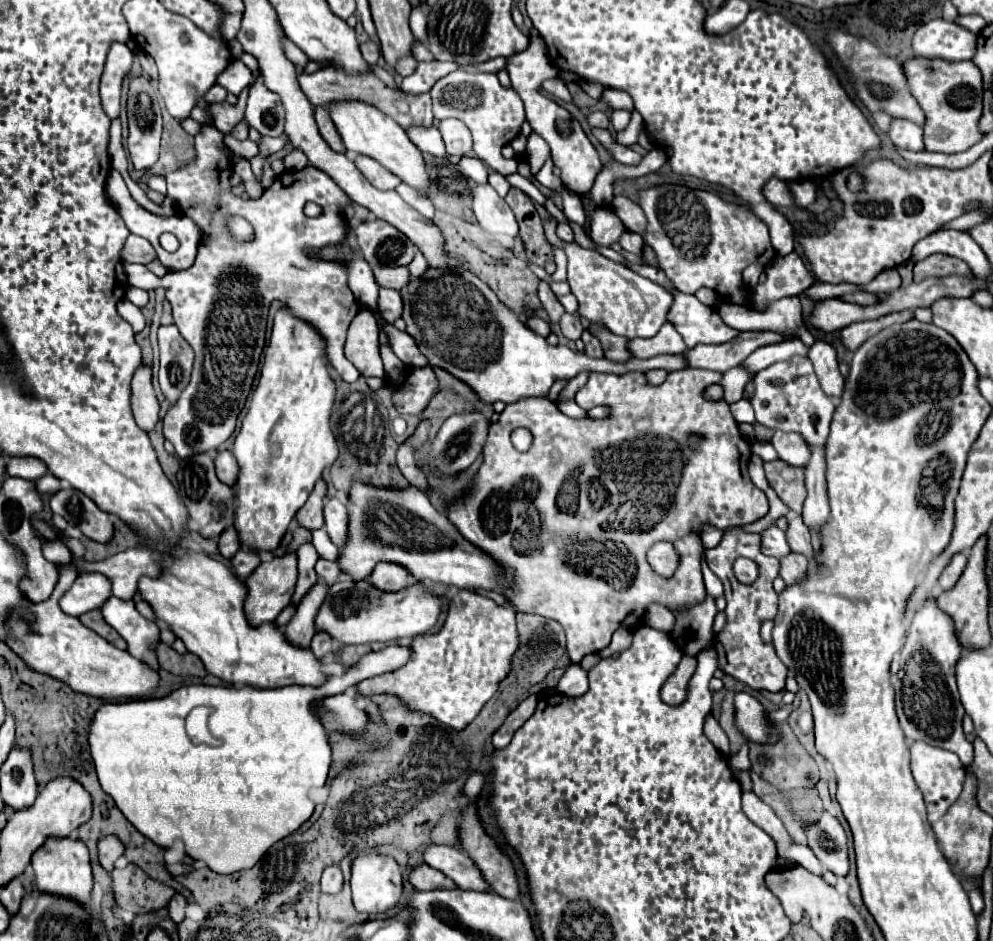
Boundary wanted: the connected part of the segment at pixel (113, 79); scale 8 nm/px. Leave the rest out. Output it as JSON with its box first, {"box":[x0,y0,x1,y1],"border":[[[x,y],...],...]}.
{"box":[100,43,134,119],"border":[[[114,43],[106,57],[102,81],[100,81],[100,97],[104,111],[108,113],[110,119],[118,117],[120,113],[120,93],[122,93],[122,83],[124,77],[130,73],[134,61],[134,53],[128,49],[128,45]]]}

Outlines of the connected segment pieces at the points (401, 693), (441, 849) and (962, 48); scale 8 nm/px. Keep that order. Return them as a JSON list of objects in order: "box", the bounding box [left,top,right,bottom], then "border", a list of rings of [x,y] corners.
[{"box":[358,591,518,729],"border":[[[456,591],[450,597],[448,615],[444,627],[438,633],[420,635],[412,643],[414,657],[404,667],[390,671],[386,675],[378,675],[374,679],[364,679],[358,683],[358,693],[374,695],[374,693],[390,693],[398,695],[410,709],[418,709],[436,717],[440,723],[450,725],[454,729],[464,729],[482,709],[482,705],[496,693],[500,679],[510,673],[510,653],[518,647],[516,633],[516,613],[508,607],[500,607],[490,597],[484,597],[474,591]]]},{"box":[424,845,490,893],"border":[[[430,845],[424,851],[424,861],[426,861],[426,865],[448,875],[460,889],[490,893],[490,887],[488,887],[486,879],[482,879],[482,873],[478,871],[476,863],[472,863],[470,857],[462,855],[454,847]]]},{"box":[910,19,976,61],"border":[[[934,19],[924,25],[918,24],[912,37],[910,49],[914,57],[940,57],[946,61],[966,61],[974,57],[976,51],[976,35],[958,27],[956,23],[948,23],[944,19]]]}]

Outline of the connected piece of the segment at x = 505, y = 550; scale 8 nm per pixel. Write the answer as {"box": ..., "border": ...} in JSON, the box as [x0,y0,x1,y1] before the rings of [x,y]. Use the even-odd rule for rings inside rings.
{"box":[450,365,768,671],"border":[[[740,365],[736,369],[732,369],[730,373],[718,373],[718,371],[706,371],[706,369],[682,369],[682,371],[670,373],[660,387],[648,385],[648,381],[644,379],[642,373],[624,373],[624,375],[590,373],[590,379],[578,391],[575,401],[584,410],[596,406],[610,407],[612,419],[604,419],[604,421],[576,421],[576,419],[570,419],[570,417],[562,415],[558,411],[558,407],[552,405],[544,397],[520,399],[518,403],[508,403],[506,409],[502,411],[500,419],[490,429],[490,439],[484,445],[484,459],[482,459],[482,465],[480,465],[480,469],[478,469],[478,473],[476,473],[476,477],[472,481],[470,491],[460,499],[450,501],[450,521],[456,525],[456,529],[470,543],[478,545],[486,553],[494,555],[494,559],[498,559],[500,563],[506,563],[510,569],[514,569],[516,583],[504,595],[510,599],[510,603],[518,611],[542,613],[544,611],[542,595],[554,595],[554,615],[560,615],[560,619],[554,619],[554,621],[558,621],[566,631],[566,649],[571,662],[580,665],[584,671],[590,671],[594,665],[598,665],[598,661],[602,657],[596,651],[604,649],[610,643],[610,637],[612,637],[612,633],[616,629],[624,627],[624,629],[634,631],[634,629],[638,629],[642,625],[644,611],[648,609],[650,603],[660,603],[660,605],[668,607],[670,611],[682,611],[686,607],[692,607],[692,603],[702,603],[702,599],[706,599],[706,589],[704,589],[704,581],[702,581],[702,573],[700,573],[700,561],[698,561],[698,555],[702,555],[699,527],[713,525],[718,529],[725,530],[734,527],[734,525],[754,523],[756,519],[760,519],[760,517],[764,517],[768,513],[766,495],[752,483],[752,479],[748,475],[748,461],[750,461],[752,451],[750,451],[750,445],[746,445],[748,441],[738,431],[738,423],[730,413],[730,405],[724,399],[710,401],[704,395],[708,385],[712,385],[716,379],[734,377],[734,373],[738,373],[738,369],[740,369],[740,373],[746,373],[746,369],[742,369]],[[510,427],[528,427],[532,431],[534,443],[532,443],[532,447],[528,451],[522,453],[522,451],[514,449],[514,445],[510,443]],[[692,431],[704,435],[704,441],[696,451],[690,449],[690,445],[686,441],[686,435],[692,433]],[[658,541],[674,543],[674,549],[678,551],[678,557],[680,557],[678,571],[674,571],[674,575],[670,579],[662,579],[662,575],[654,575],[654,571],[650,571],[650,565],[646,563],[646,551]]]}

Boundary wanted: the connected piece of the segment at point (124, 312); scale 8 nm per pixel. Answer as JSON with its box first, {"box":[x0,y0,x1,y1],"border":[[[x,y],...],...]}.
{"box":[118,299,146,333],"border":[[[122,299],[122,301],[118,303],[118,313],[134,327],[136,333],[144,329],[146,321],[144,315],[142,315],[142,311],[140,311],[134,303],[130,303],[128,299]]]}

